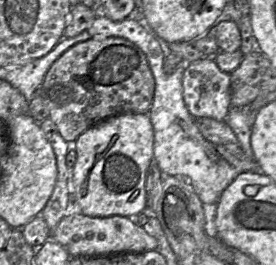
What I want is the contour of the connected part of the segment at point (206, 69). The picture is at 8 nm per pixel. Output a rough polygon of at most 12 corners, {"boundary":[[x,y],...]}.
{"boundary":[[215,59],[189,63],[183,99],[197,120],[225,121],[230,74]]}

